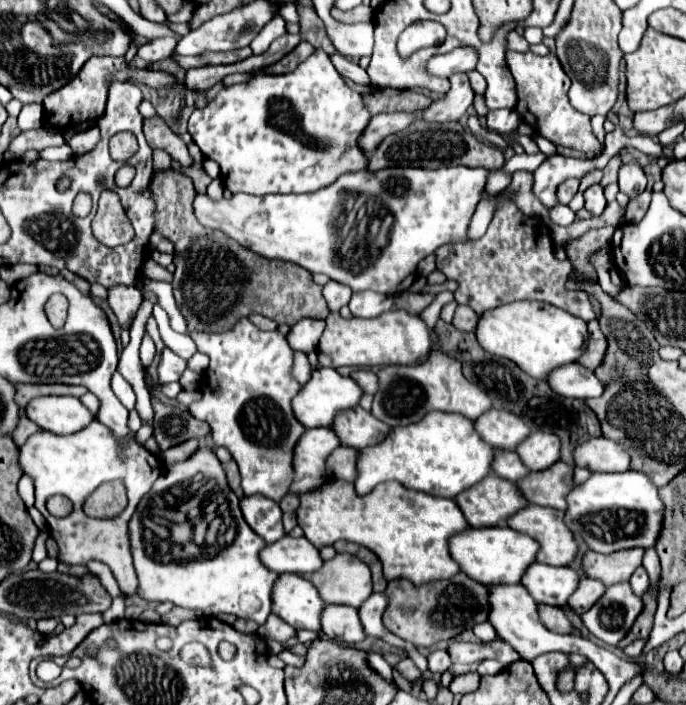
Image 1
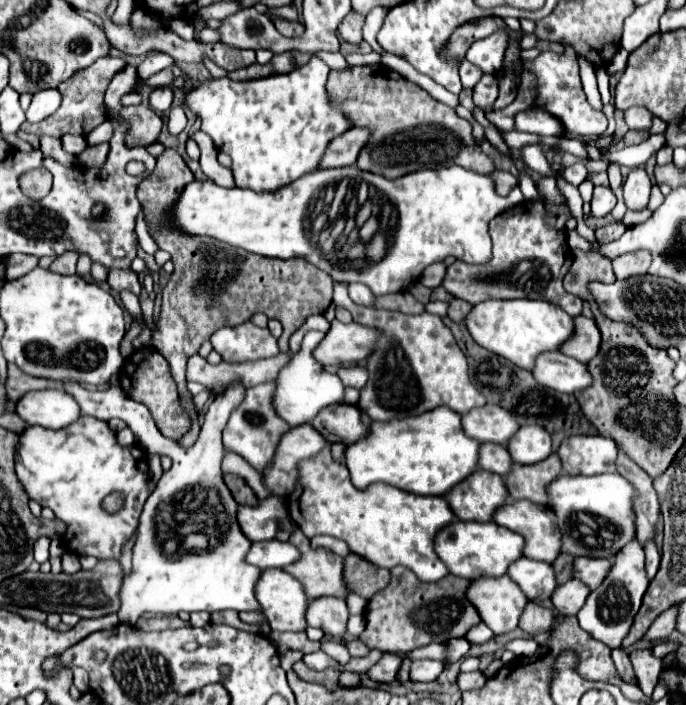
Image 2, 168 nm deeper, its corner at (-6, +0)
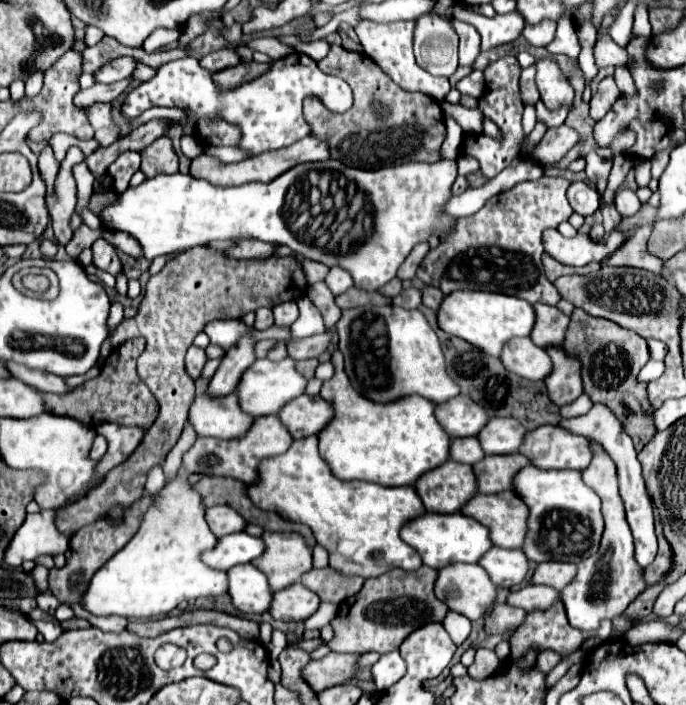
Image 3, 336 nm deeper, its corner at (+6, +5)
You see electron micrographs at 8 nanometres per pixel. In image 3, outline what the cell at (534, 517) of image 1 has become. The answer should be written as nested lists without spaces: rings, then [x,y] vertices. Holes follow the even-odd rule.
[[[514,491],[472,497],[464,515],[490,527],[492,543],[504,549],[522,549],[528,535],[528,505]]]

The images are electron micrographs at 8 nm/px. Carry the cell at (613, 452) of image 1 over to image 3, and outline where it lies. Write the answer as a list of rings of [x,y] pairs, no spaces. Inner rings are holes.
[[[544,425],[528,431],[520,453],[528,455],[540,469],[586,469],[592,461],[590,441],[562,427]]]

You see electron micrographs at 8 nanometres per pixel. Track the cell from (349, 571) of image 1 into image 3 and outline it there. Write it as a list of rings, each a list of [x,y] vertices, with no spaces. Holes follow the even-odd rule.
[[[270,533],[262,535],[266,551],[252,563],[268,575],[272,591],[294,585],[300,577],[312,569],[312,549],[306,545],[300,533]]]

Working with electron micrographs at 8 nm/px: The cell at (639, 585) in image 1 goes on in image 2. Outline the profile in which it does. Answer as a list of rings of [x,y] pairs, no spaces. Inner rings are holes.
[[[648,540],[644,550],[646,550],[646,572],[648,572],[648,578],[654,578],[654,574],[658,572],[658,566],[660,566],[660,552],[656,548],[656,542]]]

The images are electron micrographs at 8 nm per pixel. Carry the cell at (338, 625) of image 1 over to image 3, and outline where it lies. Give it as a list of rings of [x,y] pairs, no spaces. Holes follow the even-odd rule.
[[[294,583],[292,587],[274,593],[270,615],[280,621],[306,621],[318,611],[318,607],[320,597],[302,583]]]

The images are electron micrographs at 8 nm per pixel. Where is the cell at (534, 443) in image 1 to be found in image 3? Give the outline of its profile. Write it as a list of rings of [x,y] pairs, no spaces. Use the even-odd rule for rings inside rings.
[[[504,417],[504,419],[490,419],[488,427],[480,431],[478,439],[486,455],[508,455],[520,451],[526,433],[528,433],[526,427],[518,419]]]

